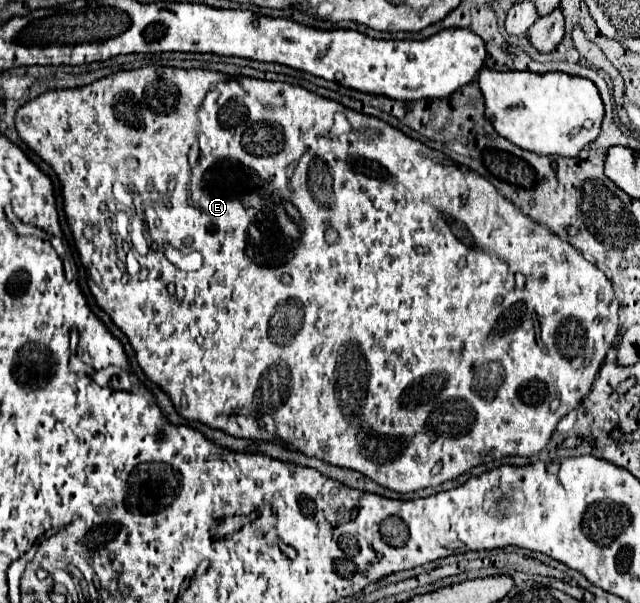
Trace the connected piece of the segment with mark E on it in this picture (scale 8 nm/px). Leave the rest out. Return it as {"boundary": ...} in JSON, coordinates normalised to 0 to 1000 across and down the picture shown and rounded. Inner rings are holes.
{"boundary":[[[228,109],[178,119],[128,146],[75,149],[59,163],[44,166],[25,186],[25,216],[31,229],[91,289],[100,325],[100,352],[116,388],[119,411],[128,425],[144,425],[147,418],[147,405],[131,395],[128,378],[131,371],[163,375],[163,355],[156,352],[156,338],[172,335],[175,305],[181,299],[188,299],[197,312],[206,312],[209,318],[222,318],[225,348],[238,348],[244,368],[250,368],[250,405],[266,401],[266,408],[284,418],[309,415],[319,425],[319,438],[306,451],[284,451],[259,428],[253,428],[250,478],[234,481],[234,488],[216,478],[216,484],[206,484],[200,491],[200,484],[194,484],[194,471],[184,468],[184,458],[166,454],[159,464],[166,484],[159,484],[156,474],[147,468],[141,471],[141,481],[153,507],[169,517],[178,537],[200,557],[213,584],[216,604],[222,607],[228,624],[269,657],[269,667],[278,683],[294,697],[313,697],[363,723],[416,733],[438,730],[456,746],[469,746],[481,756],[503,760],[525,773],[553,776],[591,799],[594,806],[634,819],[656,809],[684,806],[697,796],[716,793],[722,783],[747,769],[778,763],[784,756],[834,756],[850,746],[875,693],[897,680],[909,667],[909,660],[919,657],[925,633],[950,587],[950,577],[963,564],[969,541],[969,504],[959,491],[956,468],[897,408],[875,398],[847,371],[838,371],[831,362],[819,358],[797,332],[781,325],[775,312],[747,285],[738,285],[731,279],[719,282],[719,272],[713,272],[694,252],[675,249],[656,232],[634,226],[622,212],[584,192],[569,192],[550,179],[534,176],[531,169],[481,153],[472,143],[459,143],[450,136],[419,136],[391,126],[359,126],[316,113],[288,116]],[[522,186],[541,189],[550,209],[544,222],[516,222]],[[194,262],[213,262],[216,279],[200,282],[194,275]],[[391,289],[409,295],[438,328],[453,328],[450,335],[459,338],[459,345],[472,358],[475,381],[469,388],[469,401],[463,401],[456,415],[444,415],[447,428],[441,434],[434,431],[434,438],[422,438],[422,418],[406,415],[403,408],[391,408],[388,398],[388,381],[394,381],[394,391],[419,391],[419,401],[447,401],[447,388],[434,381],[431,355],[419,342],[416,348],[409,348],[409,328],[391,318]],[[231,295],[241,299],[241,308],[234,315],[228,312]],[[269,295],[275,299],[275,308],[266,315],[263,302]],[[516,378],[528,385],[525,405],[516,405],[509,398],[509,385]],[[809,451],[819,454],[819,478],[806,471]]]}

